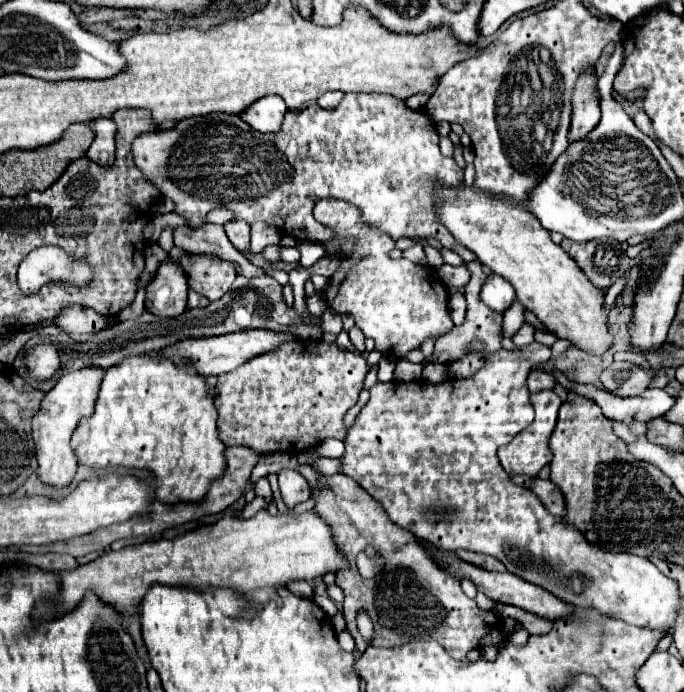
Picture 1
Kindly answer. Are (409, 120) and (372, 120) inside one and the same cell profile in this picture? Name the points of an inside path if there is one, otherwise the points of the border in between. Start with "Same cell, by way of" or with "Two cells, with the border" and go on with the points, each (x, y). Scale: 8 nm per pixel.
Same cell, by way of (391, 122)

